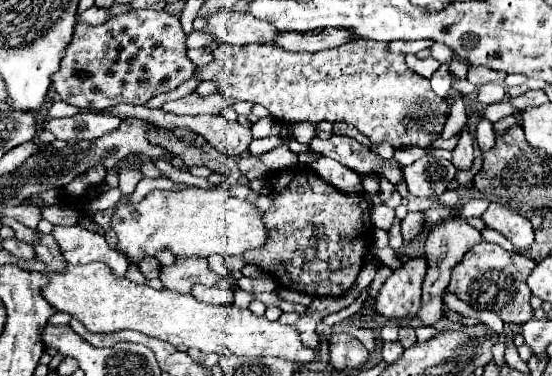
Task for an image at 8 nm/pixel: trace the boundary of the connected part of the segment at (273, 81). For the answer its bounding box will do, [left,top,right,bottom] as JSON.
[199,39,447,149]

